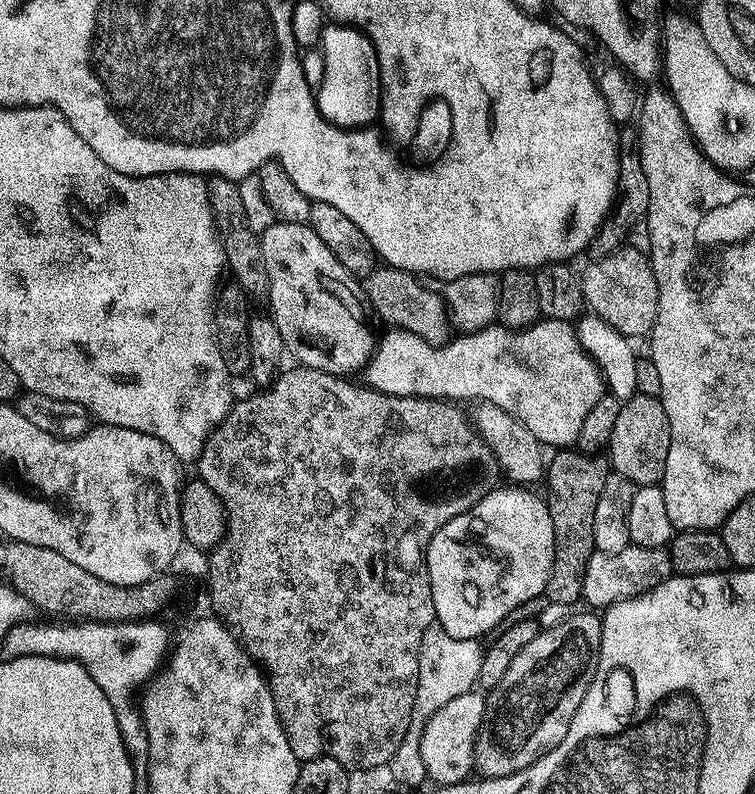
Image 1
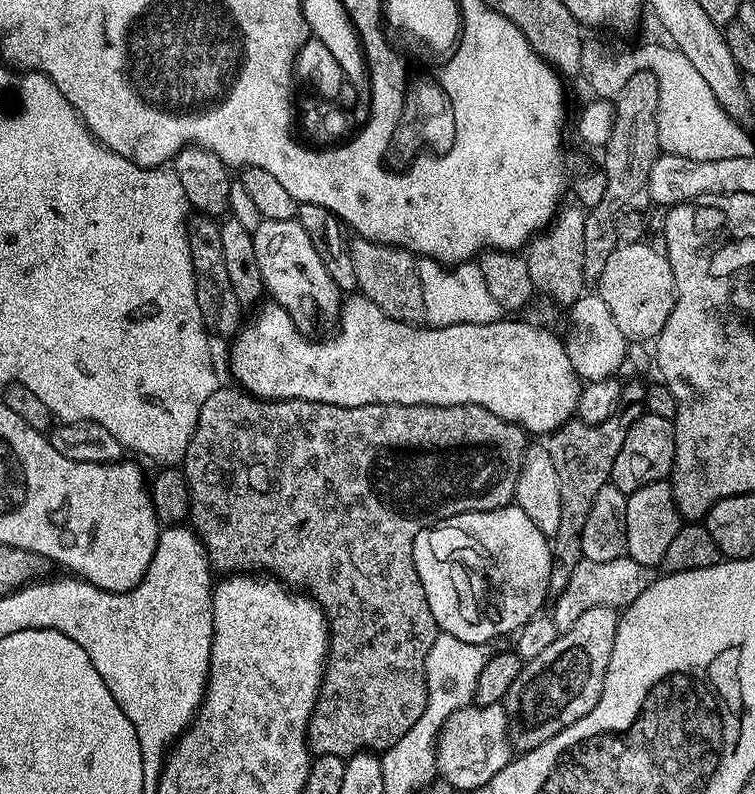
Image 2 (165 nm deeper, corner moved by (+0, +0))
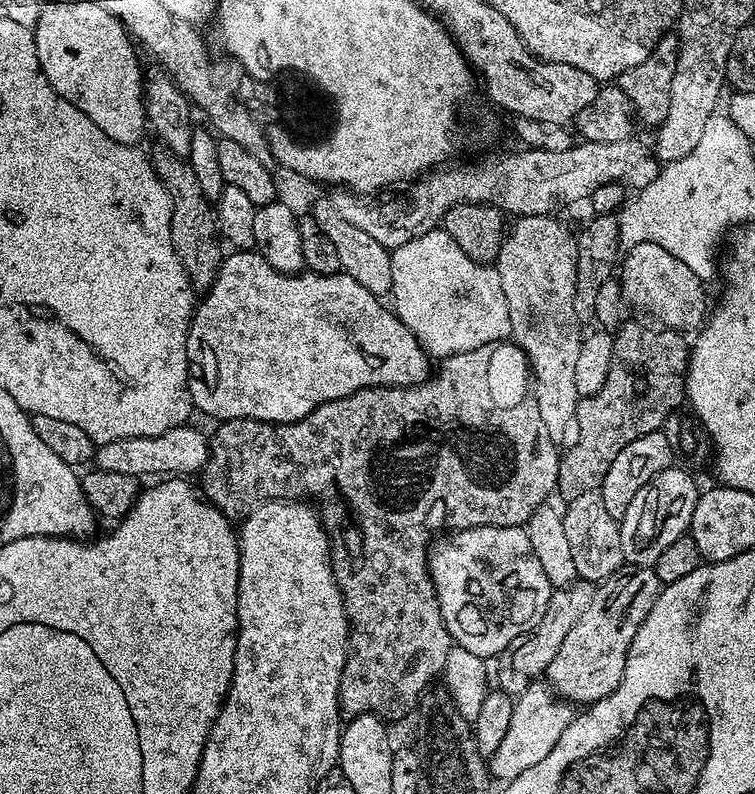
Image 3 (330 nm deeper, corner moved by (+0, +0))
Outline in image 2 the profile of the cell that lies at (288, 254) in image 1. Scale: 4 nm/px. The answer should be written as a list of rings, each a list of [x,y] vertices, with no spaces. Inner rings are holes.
[[[261,219],[258,227],[252,231],[252,237],[258,270],[262,270],[264,291],[286,310],[286,314],[290,314],[296,329],[305,334],[311,333],[312,316],[335,325],[340,319],[342,307],[340,287],[334,278],[330,278],[330,270],[326,270],[322,258],[318,258],[318,250],[314,250],[314,242],[310,242],[310,234],[302,230],[299,219]]]

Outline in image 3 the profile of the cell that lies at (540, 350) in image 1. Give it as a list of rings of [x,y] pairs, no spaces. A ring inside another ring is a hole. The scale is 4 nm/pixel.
[[[232,250],[221,259],[216,280],[203,293],[204,300],[195,305],[192,314],[192,325],[186,329],[184,343],[188,359],[188,393],[192,399],[193,409],[204,416],[213,416],[213,421],[225,420],[265,420],[271,424],[289,424],[295,420],[306,418],[318,406],[331,400],[346,398],[363,388],[405,388],[411,384],[421,384],[430,375],[430,357],[420,343],[414,338],[411,330],[398,319],[395,311],[383,308],[381,297],[370,294],[362,282],[347,276],[343,270],[333,276],[317,276],[315,272],[305,271],[303,274],[289,274],[274,270],[266,258],[262,258],[255,250]]]

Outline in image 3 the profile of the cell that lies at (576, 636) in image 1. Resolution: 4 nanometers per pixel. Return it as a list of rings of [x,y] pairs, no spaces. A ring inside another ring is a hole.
[[[625,566],[603,581],[593,591],[590,606],[586,606],[582,618],[578,618],[578,622],[570,626],[570,634],[562,638],[562,646],[558,646],[558,654],[554,654],[554,662],[550,662],[548,667],[547,683],[563,699],[576,706],[596,704],[610,695],[622,682],[622,674],[628,661],[628,647],[634,642],[634,634],[638,634],[638,626],[646,622],[646,614],[650,614],[650,606],[654,606],[659,598],[661,587],[656,569],[652,566]]]

